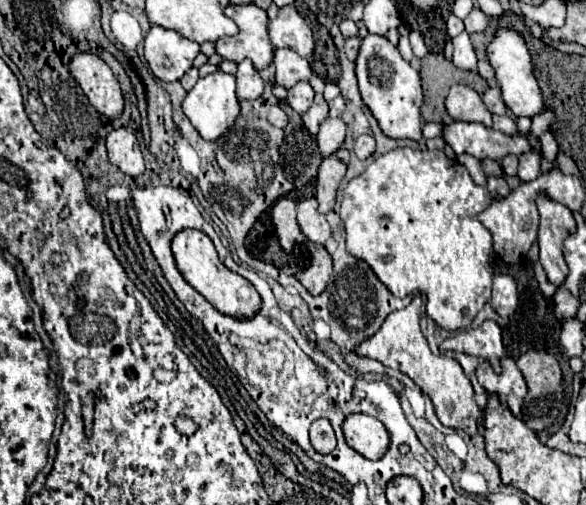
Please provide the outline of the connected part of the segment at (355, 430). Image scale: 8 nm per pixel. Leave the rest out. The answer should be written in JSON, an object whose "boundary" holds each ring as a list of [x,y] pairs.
{"boundary":[[[350,414],[342,428],[348,446],[368,460],[380,460],[386,454],[386,448],[390,448],[390,434],[378,418],[368,414]]]}

